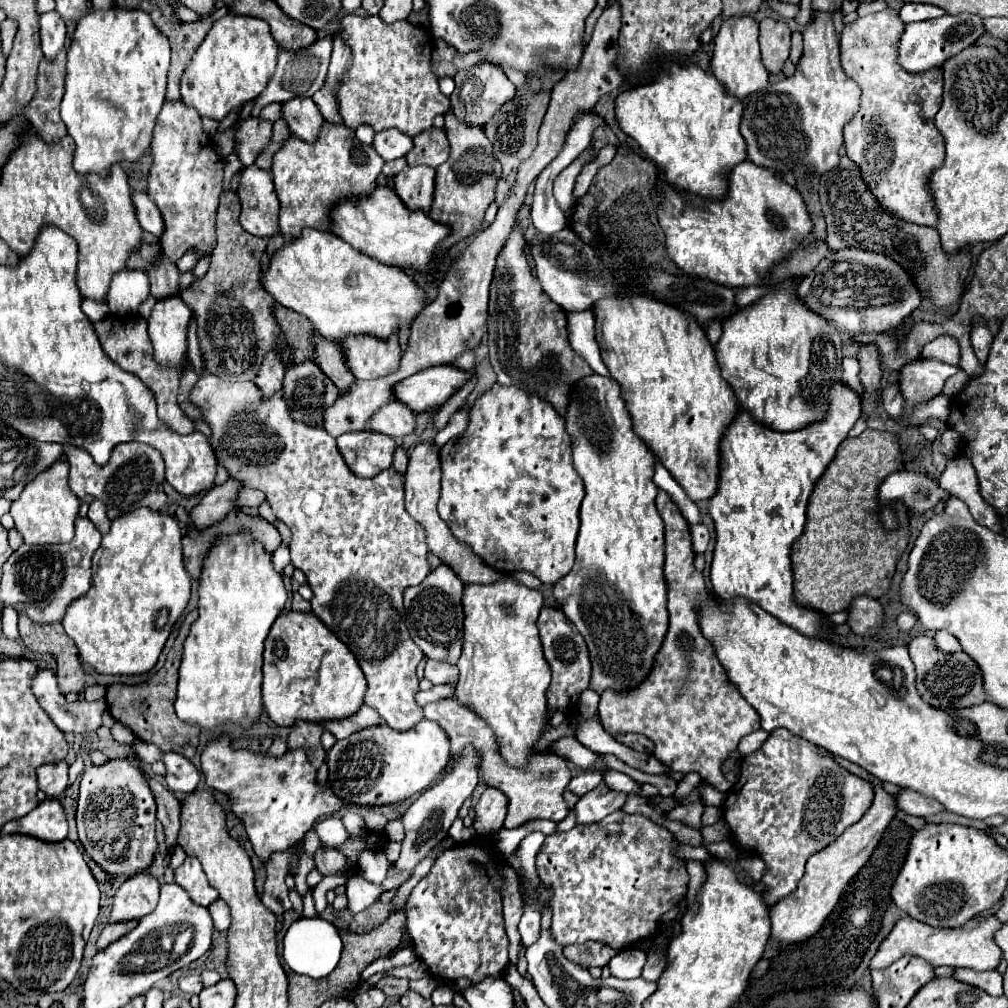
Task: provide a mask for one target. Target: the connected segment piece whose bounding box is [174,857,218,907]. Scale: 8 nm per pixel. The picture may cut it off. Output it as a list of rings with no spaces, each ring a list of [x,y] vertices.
[[[186,857],[186,861],[178,869],[174,869],[174,879],[180,887],[188,891],[192,901],[198,901],[198,905],[202,907],[208,907],[212,901],[218,899],[218,891],[208,885],[206,875],[196,857]]]

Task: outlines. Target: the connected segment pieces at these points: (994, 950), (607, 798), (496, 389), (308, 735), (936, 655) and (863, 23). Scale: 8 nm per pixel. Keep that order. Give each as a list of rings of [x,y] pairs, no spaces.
[[[994,913],[972,917],[962,927],[956,929],[934,929],[926,923],[914,921],[912,917],[902,917],[894,925],[892,933],[882,941],[878,953],[870,961],[870,969],[884,969],[904,955],[914,955],[914,957],[922,957],[932,967],[948,965],[948,967],[970,967],[974,971],[994,971],[1002,959],[1002,949],[996,945],[994,933],[1002,925],[1004,923]]]
[[[602,781],[594,791],[588,791],[574,807],[576,823],[596,823],[602,821],[606,815],[618,811],[624,805],[626,795],[618,795],[606,787]]]
[[[496,383],[470,407],[466,431],[440,447],[440,461],[442,487],[438,513],[454,539],[466,543],[488,567],[504,575],[528,571],[542,583],[556,583],[570,573],[584,483],[572,465],[572,439],[566,433],[564,419],[548,401],[528,395],[520,387]]]
[[[306,721],[294,723],[292,733],[288,737],[288,751],[302,749],[308,755],[308,761],[314,765],[314,769],[320,769],[326,759],[326,751],[320,745],[322,731],[324,727],[316,723],[306,723]]]
[[[914,637],[910,641],[910,659],[916,667],[916,689],[918,695],[932,707],[936,709],[964,709],[964,707],[974,707],[986,701],[984,689],[982,689],[982,675],[970,657],[966,653],[958,651],[954,655],[942,653],[936,649],[932,637]]]
[[[892,9],[880,13],[870,13],[858,17],[852,25],[844,27],[840,39],[842,69],[850,79],[854,79],[862,89],[860,111],[844,127],[844,147],[846,155],[860,167],[862,179],[882,211],[914,225],[938,227],[938,213],[934,209],[934,199],[930,195],[930,175],[944,163],[944,139],[934,127],[934,115],[942,103],[942,69],[930,69],[926,73],[910,75],[902,71],[896,63],[896,45],[898,35],[902,33],[904,23]]]

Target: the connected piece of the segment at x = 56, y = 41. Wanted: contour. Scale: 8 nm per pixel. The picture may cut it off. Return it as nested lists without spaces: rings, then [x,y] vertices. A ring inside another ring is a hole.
[[[56,11],[42,13],[40,19],[40,37],[42,37],[42,51],[48,61],[54,61],[56,55],[64,49],[66,39],[66,25],[58,19]]]

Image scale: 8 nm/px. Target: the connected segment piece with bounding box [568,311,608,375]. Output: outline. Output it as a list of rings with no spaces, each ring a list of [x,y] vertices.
[[[584,311],[578,315],[568,313],[568,331],[570,331],[570,345],[582,359],[592,367],[596,375],[608,375],[606,365],[600,357],[600,349],[596,343],[596,319],[594,311]]]

